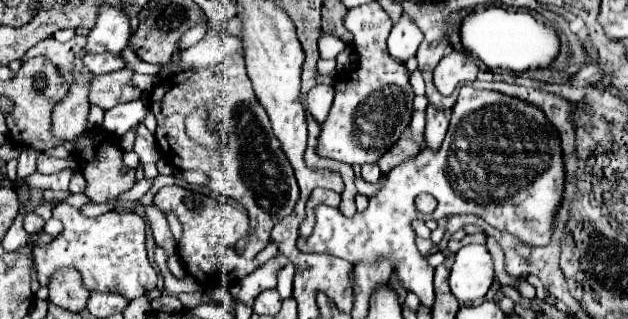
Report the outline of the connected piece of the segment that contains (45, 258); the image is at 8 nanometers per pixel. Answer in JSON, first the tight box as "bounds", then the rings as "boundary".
{"bounds":[34,204,158,300],"boundary":[[[58,204],[52,212],[64,224],[62,234],[58,234],[50,246],[36,246],[34,262],[38,270],[38,280],[42,286],[48,284],[50,274],[62,266],[74,266],[82,274],[86,288],[102,292],[118,292],[120,296],[132,300],[144,296],[156,288],[158,274],[148,262],[144,248],[146,222],[136,212],[116,212],[110,210],[96,218],[86,218],[68,204]]]}

